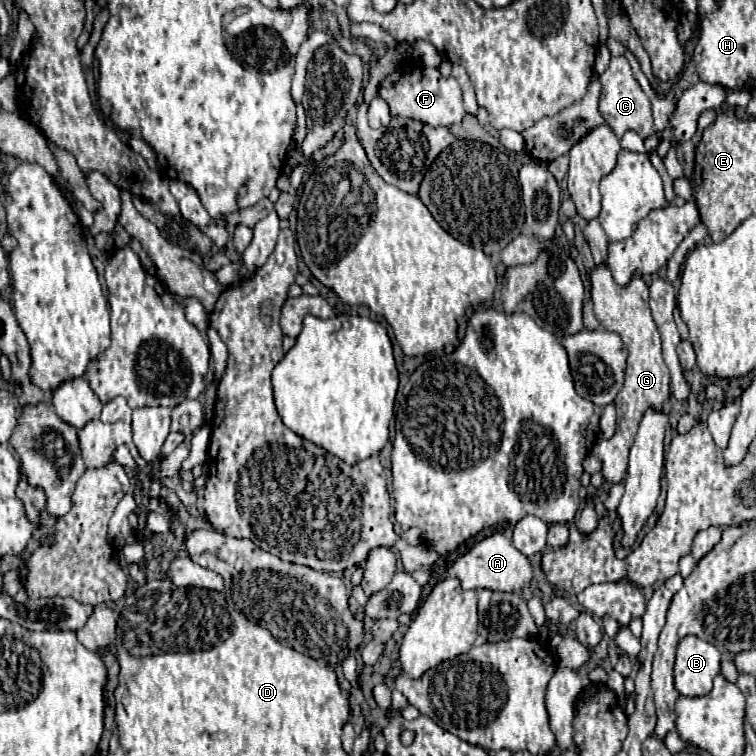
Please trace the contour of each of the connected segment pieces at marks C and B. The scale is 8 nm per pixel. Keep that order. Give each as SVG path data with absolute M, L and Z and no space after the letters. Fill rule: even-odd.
M624 56L612 58L608 70L600 76L602 82L602 92L600 92L600 114L604 116L606 124L616 132L618 138L624 136L624 132L634 130L638 132L644 140L654 134L654 122L652 122L652 104L636 78L632 76L630 64Z
M686 636L678 644L676 652L676 690L688 698L706 696L712 690L712 680L716 678L716 674L720 674L718 650L696 636Z

